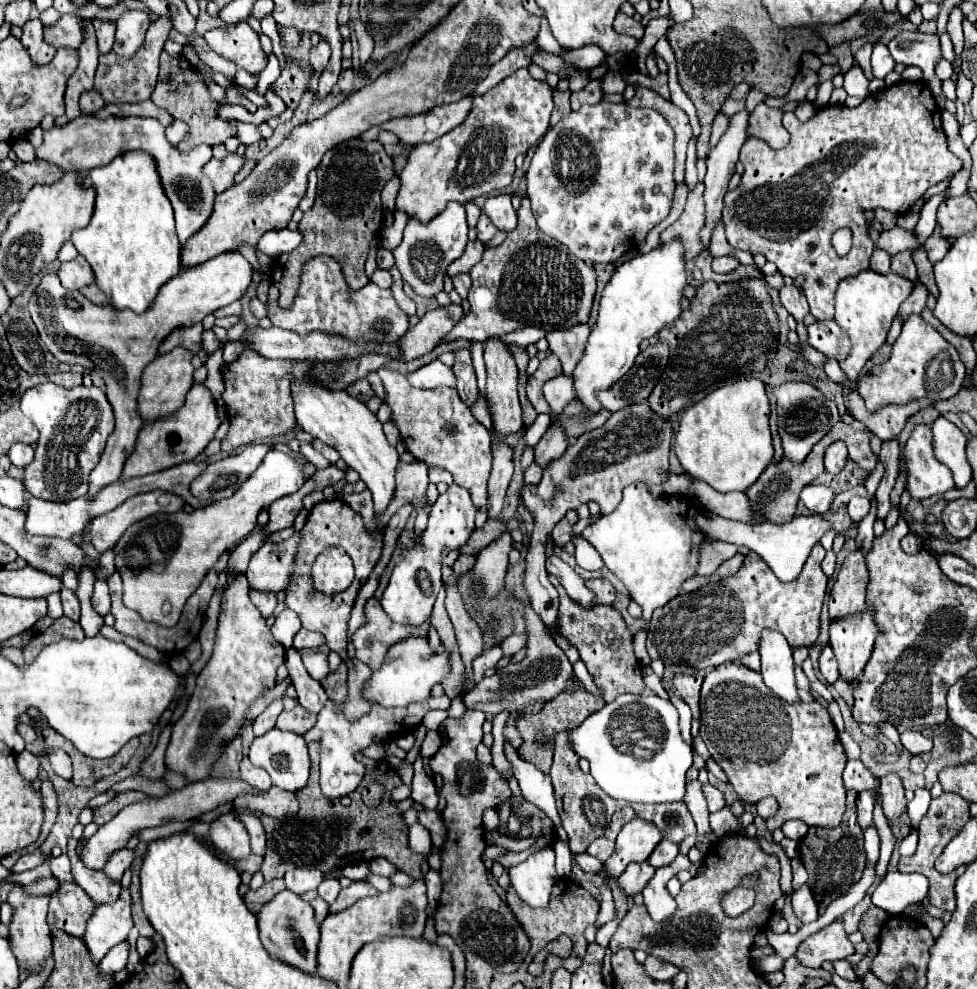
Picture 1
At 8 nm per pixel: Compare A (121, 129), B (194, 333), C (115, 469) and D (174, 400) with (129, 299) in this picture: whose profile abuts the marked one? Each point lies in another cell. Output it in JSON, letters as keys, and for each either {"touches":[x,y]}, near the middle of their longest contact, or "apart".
{"A":{"touches":[159,180]},"B":"apart","C":{"touches":[151,303]},"D":"apart"}

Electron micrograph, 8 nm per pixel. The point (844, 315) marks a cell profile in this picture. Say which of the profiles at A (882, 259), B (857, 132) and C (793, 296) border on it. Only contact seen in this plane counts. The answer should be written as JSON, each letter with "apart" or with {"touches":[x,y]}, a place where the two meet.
{"A":{"touches":[879,273]},"B":{"touches":[837,287]},"C":"apart"}

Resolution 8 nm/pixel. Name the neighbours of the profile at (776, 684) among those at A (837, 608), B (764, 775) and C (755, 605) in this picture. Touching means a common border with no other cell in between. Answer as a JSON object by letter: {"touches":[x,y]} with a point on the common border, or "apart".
{"A":"apart","B":{"touches":[775,693]},"C":{"touches":[776,631]}}

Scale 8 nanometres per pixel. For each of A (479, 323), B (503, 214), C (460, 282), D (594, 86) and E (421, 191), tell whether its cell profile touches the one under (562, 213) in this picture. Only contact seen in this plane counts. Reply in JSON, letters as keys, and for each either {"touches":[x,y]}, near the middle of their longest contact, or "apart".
{"A":{"touches":[553,237]},"B":"apart","C":"apart","D":{"touches":[586,104]},"E":{"touches":[542,136]}}

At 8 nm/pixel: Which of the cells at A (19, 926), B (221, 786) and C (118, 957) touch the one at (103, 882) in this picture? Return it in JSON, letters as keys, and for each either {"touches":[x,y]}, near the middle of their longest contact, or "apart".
{"A":"apart","B":{"touches":[87,865]},"C":"apart"}

